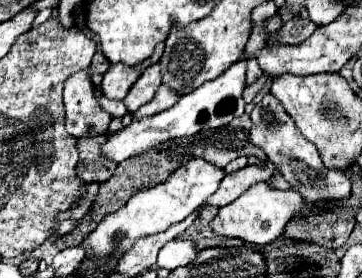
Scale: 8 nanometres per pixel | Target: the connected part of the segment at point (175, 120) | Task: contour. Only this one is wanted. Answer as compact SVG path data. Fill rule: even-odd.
M238 61L232 67L228 67L228 71L224 71L224 75L220 75L220 79L208 81L208 83L200 85L196 91L182 95L174 107L170 107L162 113L156 113L148 119L132 117L130 125L106 135L106 141L102 143L102 153L108 159L112 159L114 163L122 163L124 159L130 159L132 155L140 155L146 149L156 147L158 143L166 143L170 139L180 139L180 137L190 137L202 129L222 127L226 123L230 123L234 117L240 117L244 113L244 101L242 101L244 73L246 73L246 63Z

